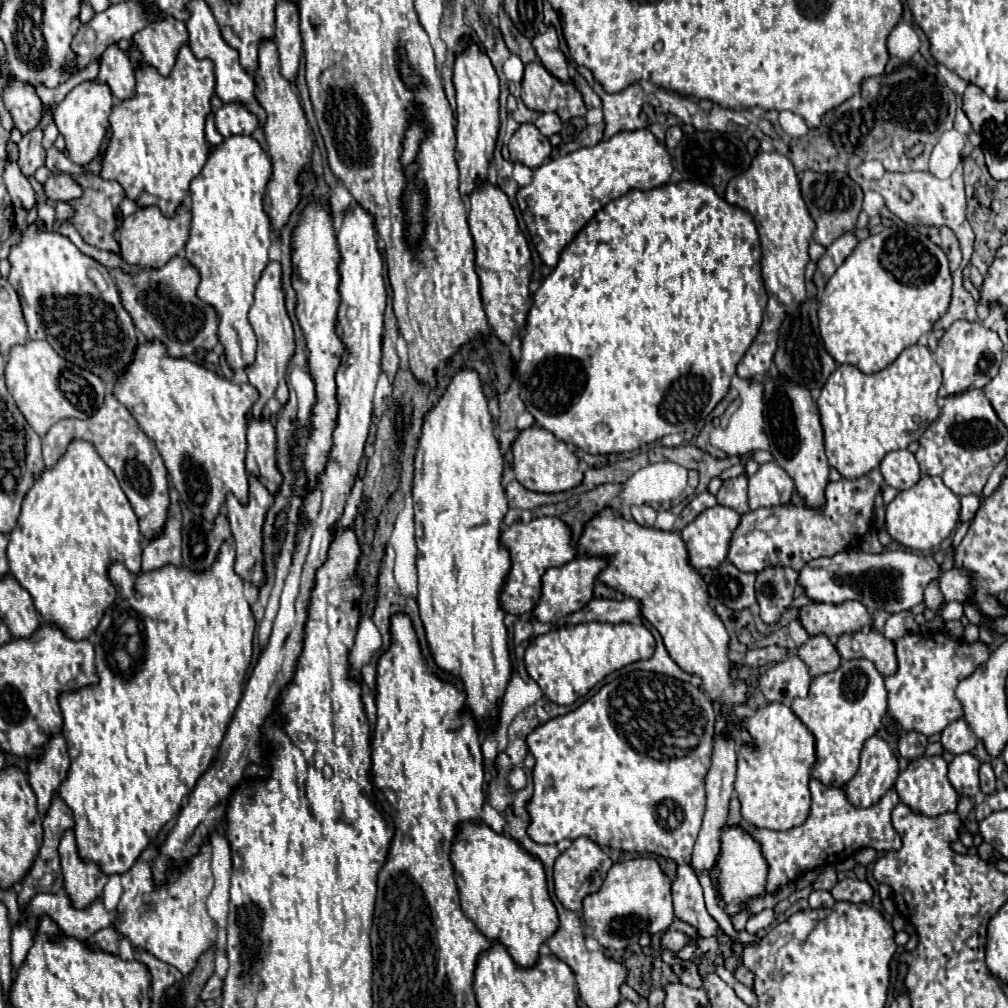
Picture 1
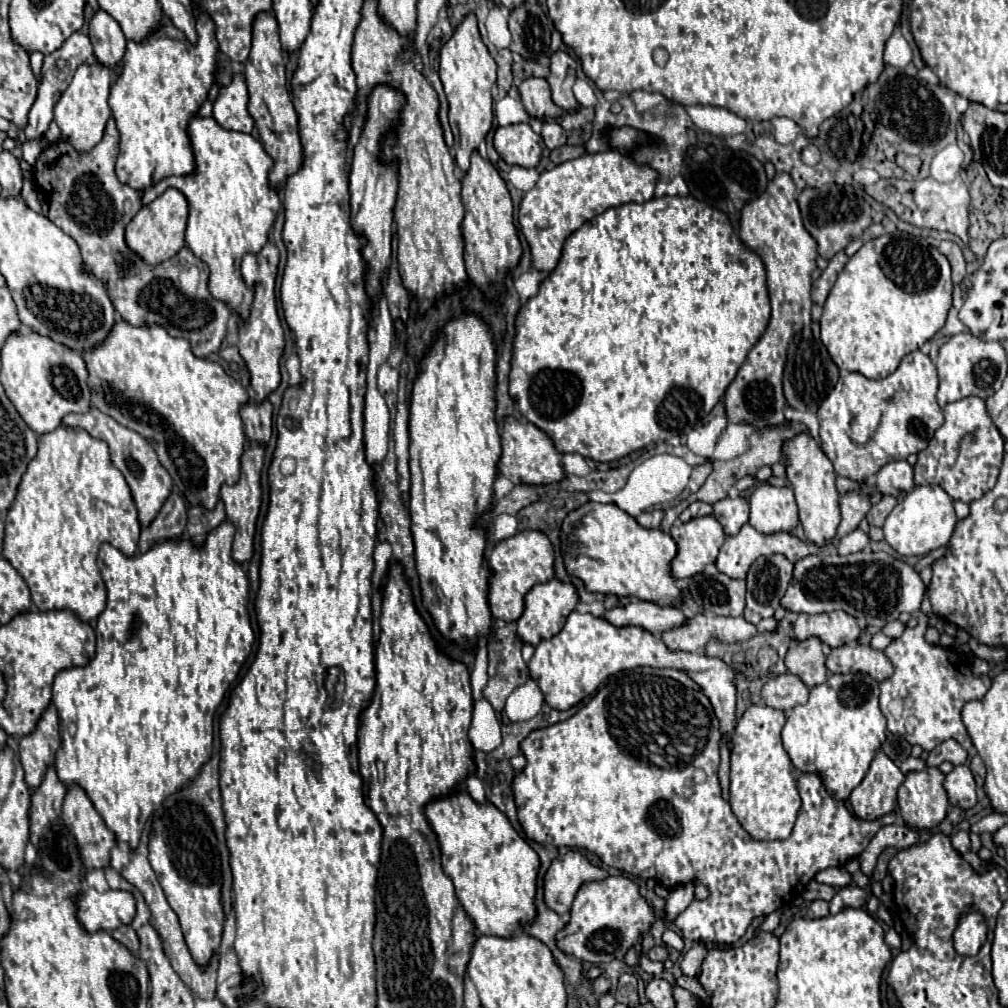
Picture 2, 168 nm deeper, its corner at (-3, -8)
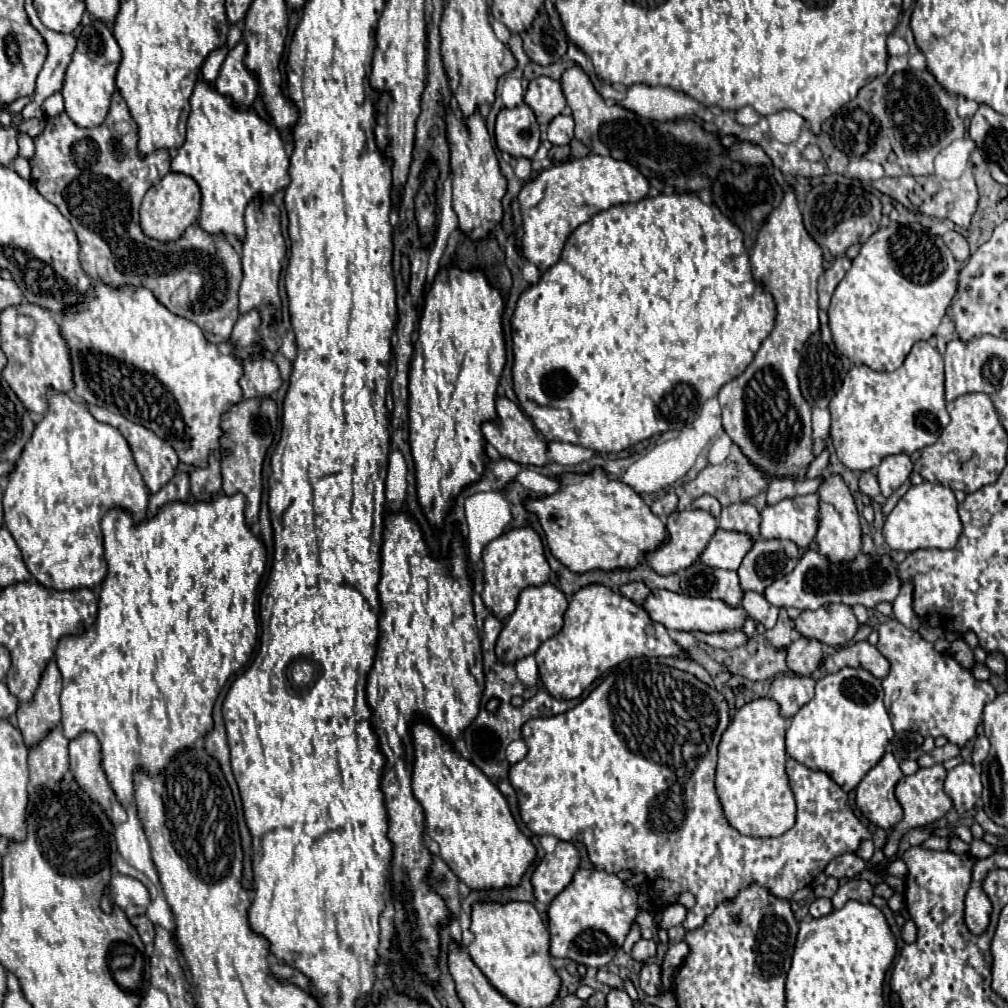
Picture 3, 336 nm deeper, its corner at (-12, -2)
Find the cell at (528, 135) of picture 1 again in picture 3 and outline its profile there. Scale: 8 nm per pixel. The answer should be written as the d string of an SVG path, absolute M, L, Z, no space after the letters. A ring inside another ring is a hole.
M528 105L502 109L496 117L494 139L500 151L532 159L540 147L540 129L534 111Z

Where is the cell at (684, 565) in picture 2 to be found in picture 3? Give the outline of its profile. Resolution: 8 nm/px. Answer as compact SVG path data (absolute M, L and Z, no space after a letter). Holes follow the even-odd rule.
M684 509L684 511L674 511L672 515L668 515L666 519L666 531L668 531L668 539L656 549L656 551L648 551L644 553L644 561L658 573L658 575L670 575L676 573L678 569L686 569L690 567L694 561L698 561L700 553L704 551L704 547L708 545L710 537L714 535L714 531L718 529L718 523L712 515L708 515L706 511L698 511L698 509Z

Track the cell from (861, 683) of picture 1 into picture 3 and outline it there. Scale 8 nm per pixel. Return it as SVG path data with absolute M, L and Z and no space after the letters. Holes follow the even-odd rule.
M844 667L838 673L824 675L816 681L816 697L792 717L786 729L788 755L808 769L826 771L844 791L852 791L882 759L888 741L894 737L882 699L880 679L862 667Z

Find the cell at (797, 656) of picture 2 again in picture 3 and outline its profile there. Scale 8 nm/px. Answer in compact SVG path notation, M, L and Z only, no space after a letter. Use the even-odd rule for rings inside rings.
M800 637L788 647L786 663L796 675L810 675L822 659L822 643L816 639Z

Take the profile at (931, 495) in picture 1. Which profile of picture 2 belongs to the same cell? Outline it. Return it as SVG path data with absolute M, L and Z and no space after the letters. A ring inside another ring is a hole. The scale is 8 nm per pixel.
M925 485L925 487L915 487L909 491L903 501L895 505L895 509L889 513L883 531L885 531L885 541L903 557L909 555L927 555L951 539L951 533L957 525L957 515L953 509L953 499L939 489L939 485Z

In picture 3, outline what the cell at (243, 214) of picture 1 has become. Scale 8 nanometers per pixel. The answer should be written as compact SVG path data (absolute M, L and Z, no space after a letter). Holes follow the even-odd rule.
M204 79L196 81L196 87L190 95L190 117L186 125L186 141L184 145L176 151L172 159L172 171L190 175L202 191L202 209L200 209L200 219L198 223L202 229L208 233L232 233L236 239L244 239L246 227L244 227L244 209L248 201L256 195L272 197L274 191L284 189L288 185L288 155L284 141L280 137L280 131L258 117L258 113L252 107L236 107L234 101L228 95L220 95L210 83Z

